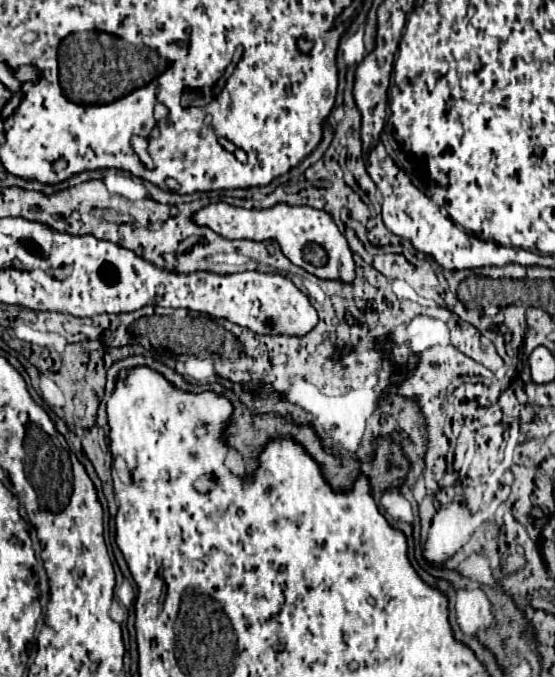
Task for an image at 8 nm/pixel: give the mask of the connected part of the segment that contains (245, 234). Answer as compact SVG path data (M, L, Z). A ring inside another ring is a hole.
M210 203L208 207L204 207L202 211L194 215L194 221L198 225L210 227L212 231L216 231L218 235L226 239L252 239L252 241L274 239L282 247L282 253L294 265L306 269L308 273L324 280L342 279L346 283L354 281L354 261L352 261L352 253L348 249L346 237L336 227L332 217L324 211L318 211L312 207L292 207L284 203L278 203L268 209L242 209L242 207L234 207L228 203ZM306 243L316 243L326 251L324 265L312 265L304 261L302 249L306 247Z

